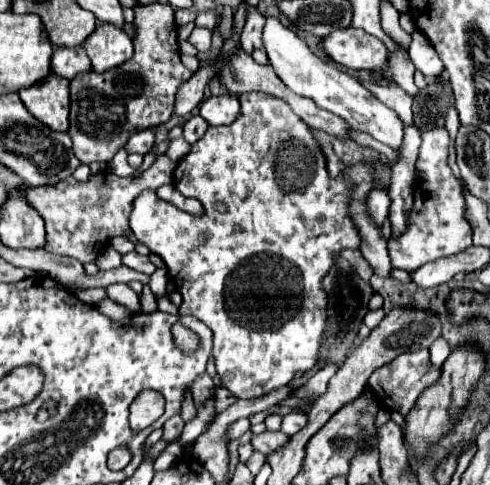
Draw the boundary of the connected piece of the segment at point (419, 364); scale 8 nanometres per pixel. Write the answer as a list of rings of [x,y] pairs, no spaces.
[[[419,349],[413,353],[403,353],[397,359],[393,359],[391,363],[387,363],[387,367],[381,367],[379,371],[375,371],[375,375],[369,377],[369,389],[375,397],[375,401],[381,407],[399,411],[401,415],[407,415],[409,409],[415,405],[417,397],[439,379],[441,371],[431,363],[429,359],[429,351],[427,349]]]

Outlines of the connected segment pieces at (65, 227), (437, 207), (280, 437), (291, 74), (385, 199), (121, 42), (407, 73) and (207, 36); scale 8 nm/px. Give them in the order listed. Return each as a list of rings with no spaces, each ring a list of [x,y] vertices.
[[[161,155],[147,171],[143,171],[137,179],[117,177],[111,171],[91,173],[85,183],[77,181],[75,177],[67,177],[57,185],[35,187],[27,189],[25,199],[45,221],[47,227],[47,251],[55,255],[69,255],[79,259],[81,263],[95,261],[101,247],[105,247],[113,237],[129,237],[129,213],[133,209],[133,201],[143,191],[159,189],[165,183],[173,181],[175,161]]]
[[[445,129],[443,131],[423,131],[421,137],[423,137],[423,143],[421,143],[419,157],[415,163],[415,169],[421,173],[419,177],[421,181],[417,181],[415,193],[413,193],[413,209],[409,213],[407,229],[401,235],[391,237],[387,241],[391,265],[397,269],[405,269],[405,271],[413,271],[415,267],[421,267],[439,257],[461,253],[465,247],[473,243],[471,239],[473,229],[465,217],[467,207],[465,207],[463,189],[447,165],[449,133]]]
[[[265,431],[265,433],[261,433],[261,435],[253,435],[253,439],[251,439],[254,449],[265,455],[279,449],[279,447],[283,447],[287,441],[289,441],[289,437],[287,437],[285,433],[281,433],[281,431],[277,431],[277,433]]]
[[[265,17],[263,27],[263,49],[267,51],[269,65],[275,69],[277,77],[297,95],[313,99],[321,109],[327,109],[349,123],[349,127],[369,133],[377,141],[397,149],[403,141],[403,123],[393,109],[383,105],[371,91],[359,85],[351,75],[343,73],[337,65],[317,57],[293,29],[285,27],[275,17]]]
[[[371,191],[371,195],[369,195],[369,215],[375,219],[375,223],[383,225],[385,217],[389,215],[389,205],[391,205],[391,199],[389,199],[387,191]]]
[[[101,23],[95,29],[95,35],[87,39],[85,49],[93,63],[93,71],[97,73],[119,67],[133,57],[133,41],[123,29],[111,27],[111,23]]]
[[[399,47],[395,53],[391,53],[389,67],[383,69],[383,79],[394,81],[399,87],[403,88],[409,95],[419,93],[419,89],[414,83],[415,66],[411,63],[407,49]]]
[[[195,27],[193,31],[191,31],[191,35],[189,35],[189,43],[199,51],[199,53],[205,53],[205,51],[209,51],[209,47],[211,47],[211,31],[209,29],[205,29],[205,27]]]

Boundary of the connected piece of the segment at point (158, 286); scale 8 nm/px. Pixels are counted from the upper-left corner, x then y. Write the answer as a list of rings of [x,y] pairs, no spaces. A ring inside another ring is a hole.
[[[163,267],[163,269],[155,269],[153,273],[151,273],[151,277],[149,277],[151,281],[149,281],[149,285],[151,285],[151,291],[155,293],[155,295],[165,295],[165,279],[167,279],[167,269]]]

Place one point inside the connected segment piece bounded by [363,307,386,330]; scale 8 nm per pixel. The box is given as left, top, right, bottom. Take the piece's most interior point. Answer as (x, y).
(373, 317)

